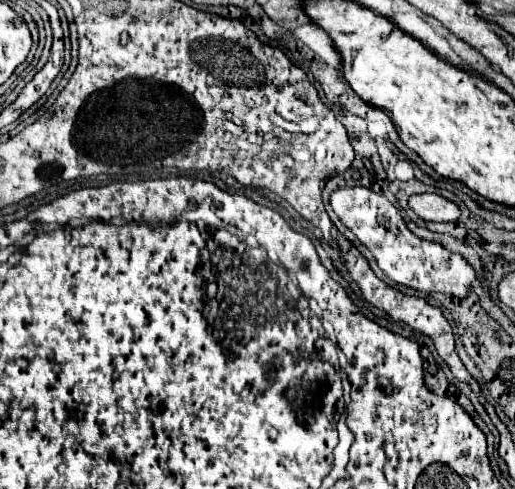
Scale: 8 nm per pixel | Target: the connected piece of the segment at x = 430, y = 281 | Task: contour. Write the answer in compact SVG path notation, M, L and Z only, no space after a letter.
M345 187L345 189L335 189L329 201L337 217L375 255L377 265L391 281L423 293L441 291L461 299L469 293L471 281L475 279L475 271L471 269L471 265L461 255L447 251L443 245L433 241L423 241L417 235L413 235L407 229L399 209L381 193L375 193L367 187Z

